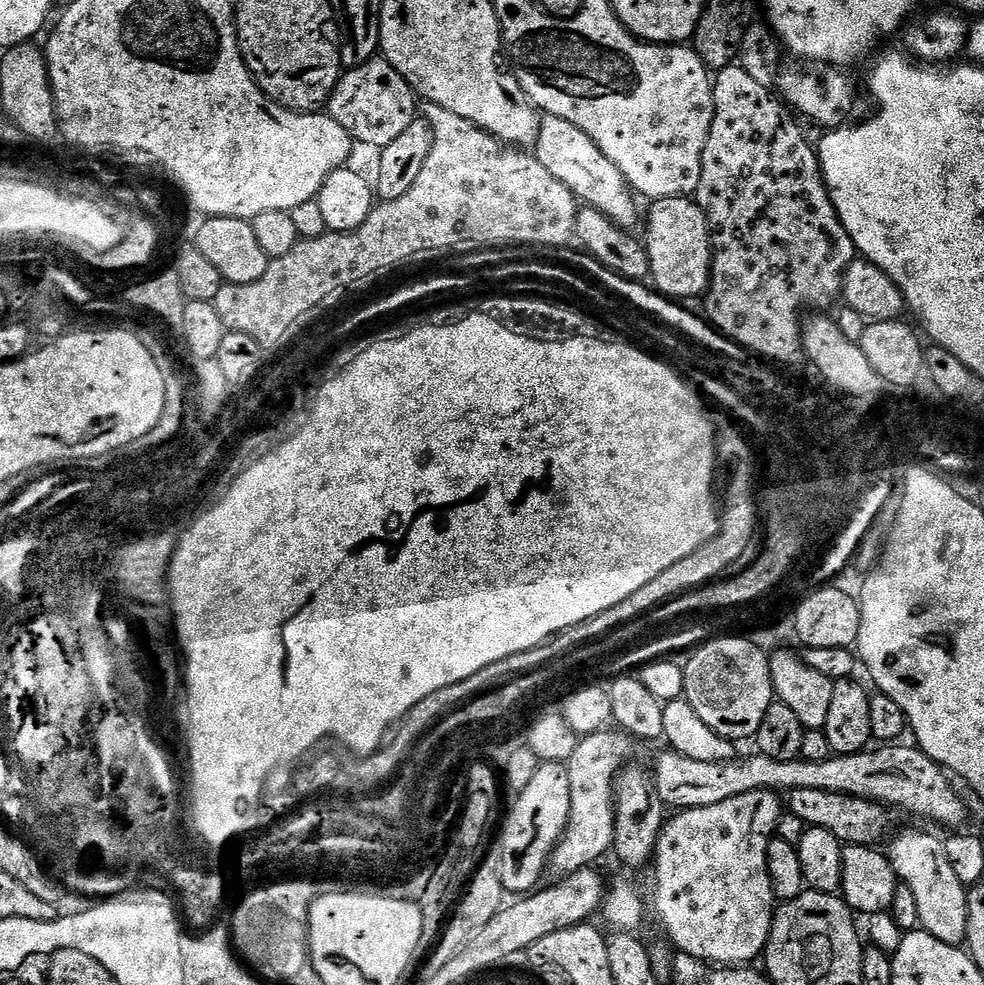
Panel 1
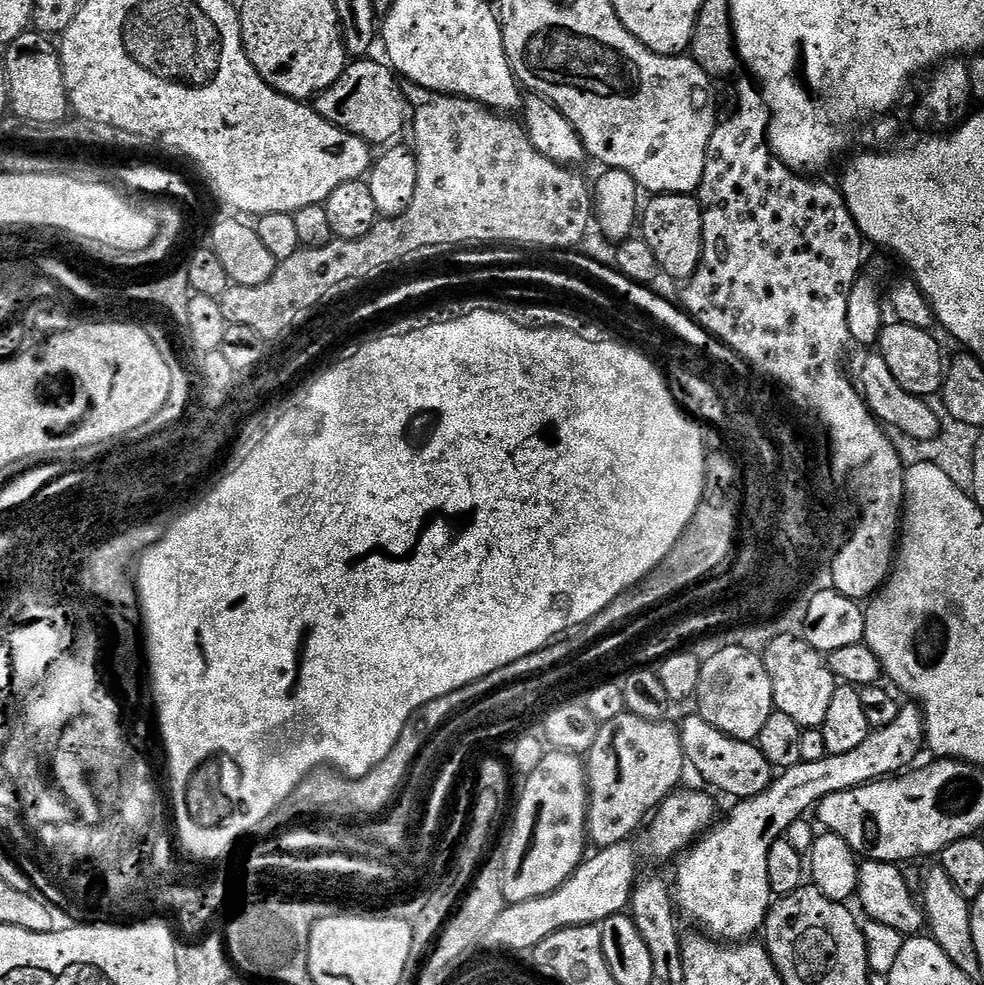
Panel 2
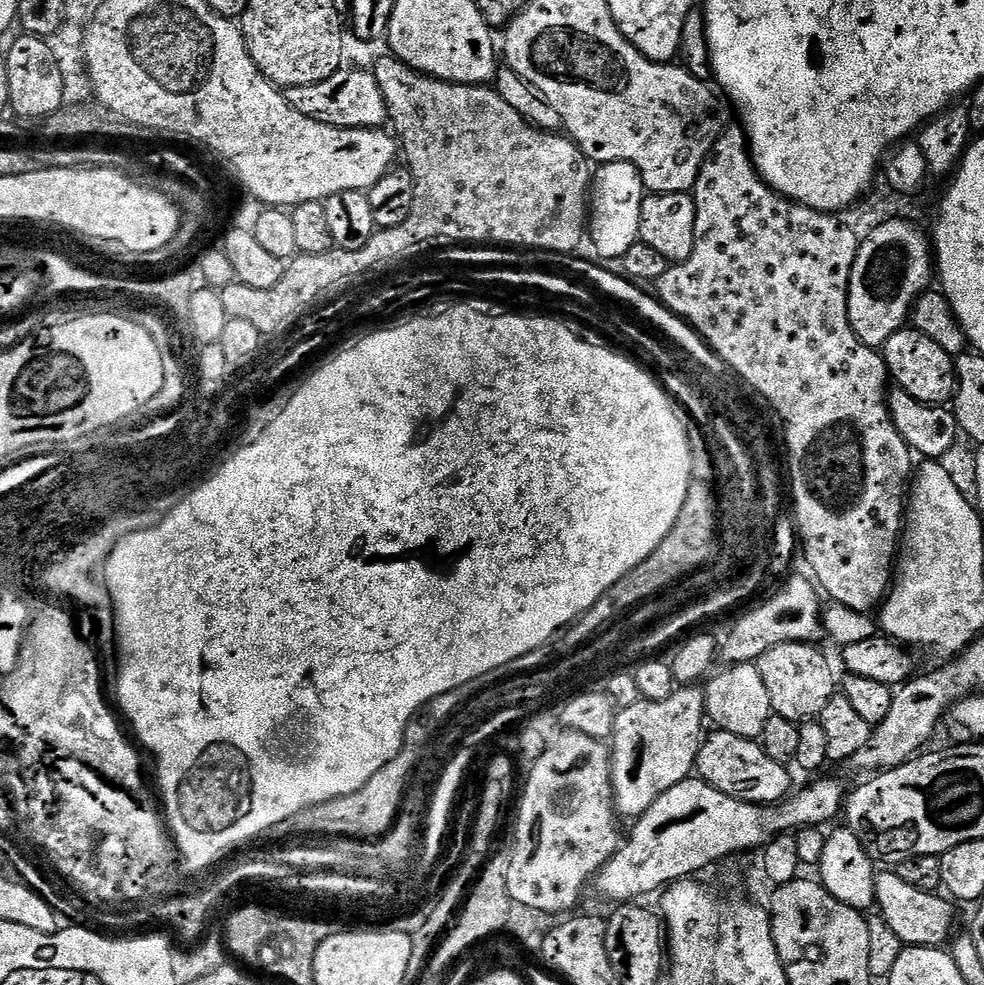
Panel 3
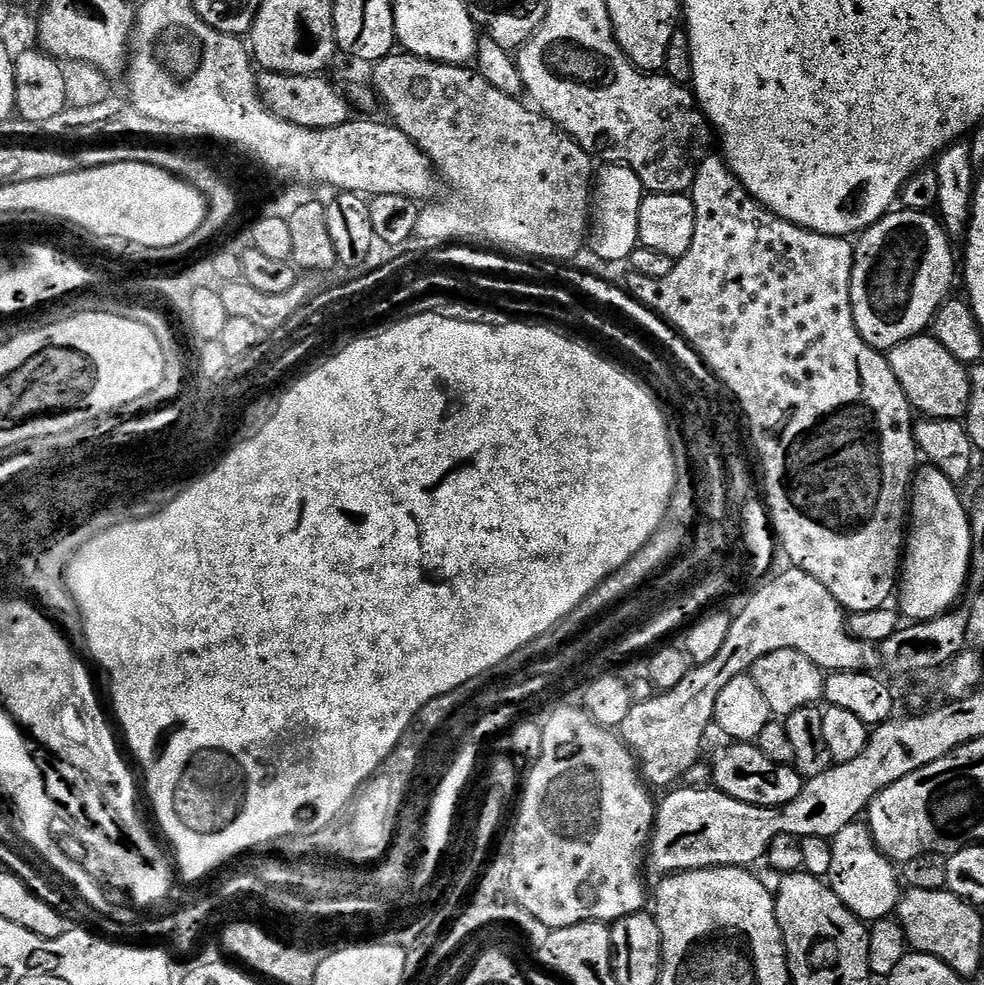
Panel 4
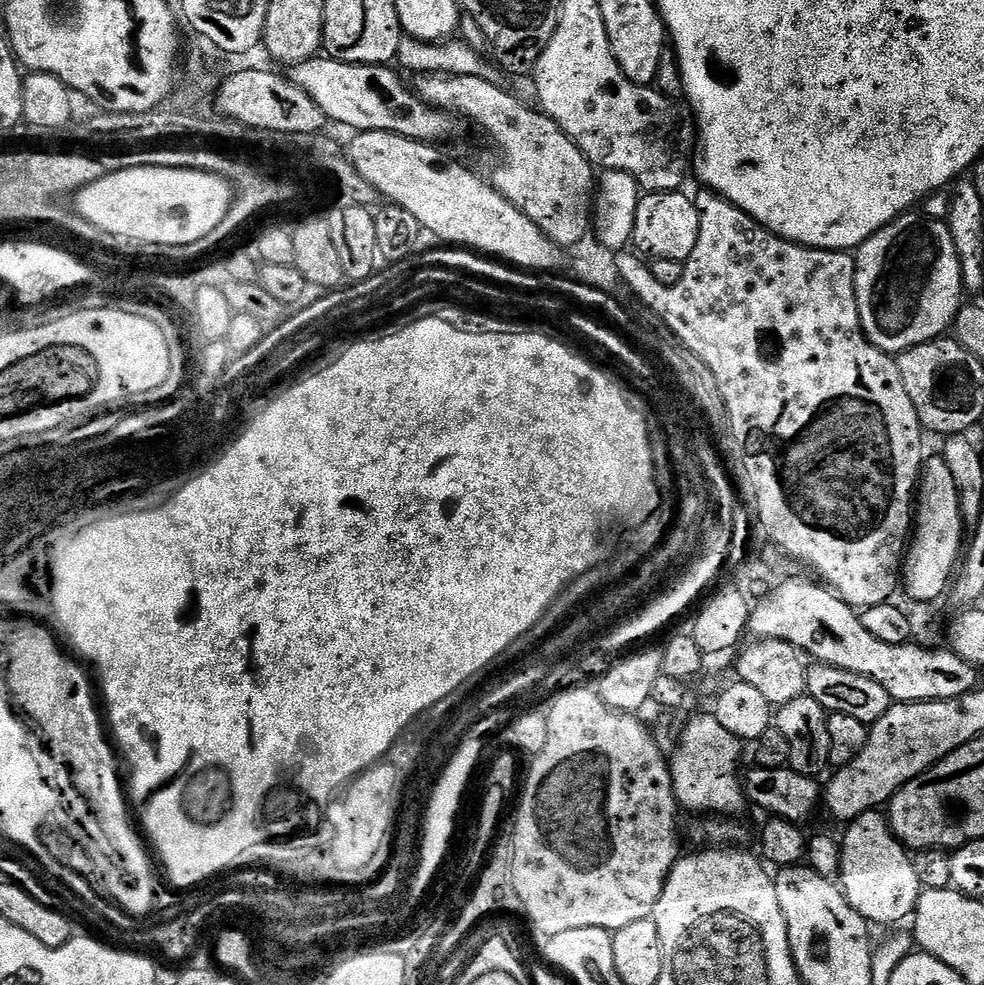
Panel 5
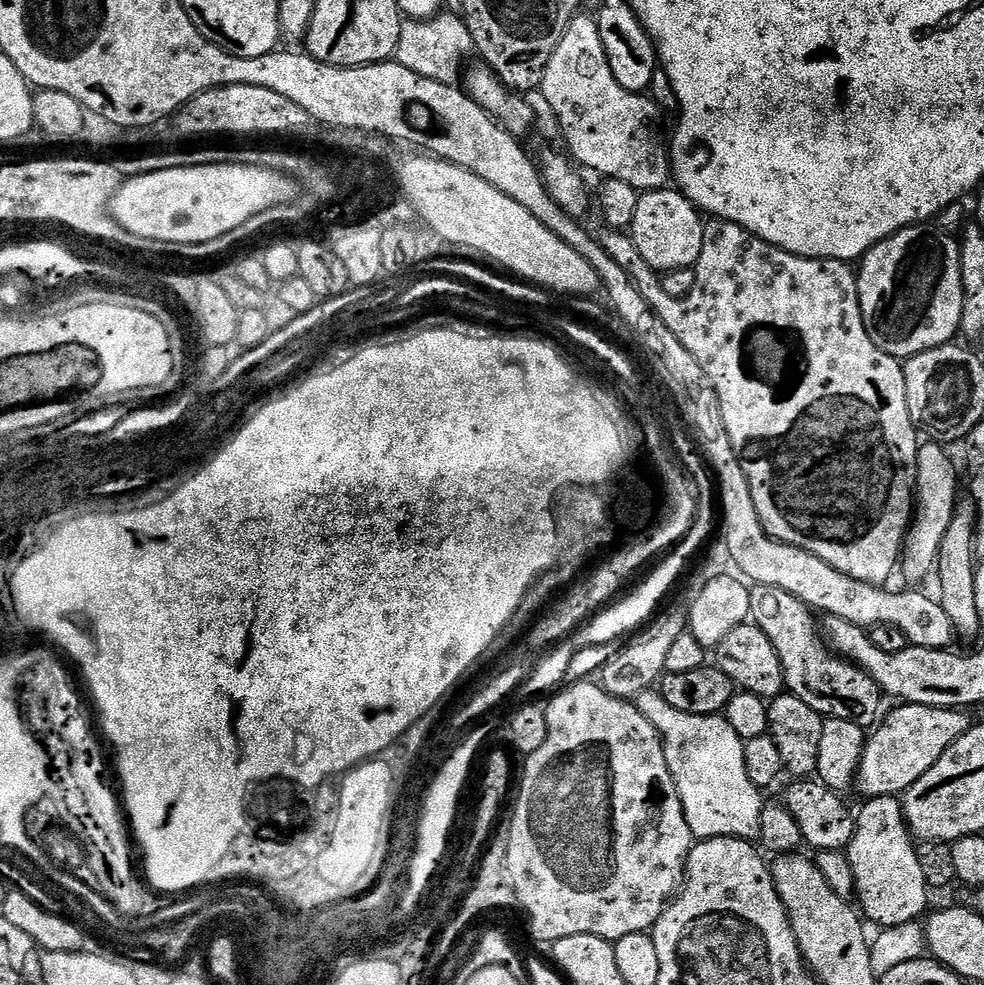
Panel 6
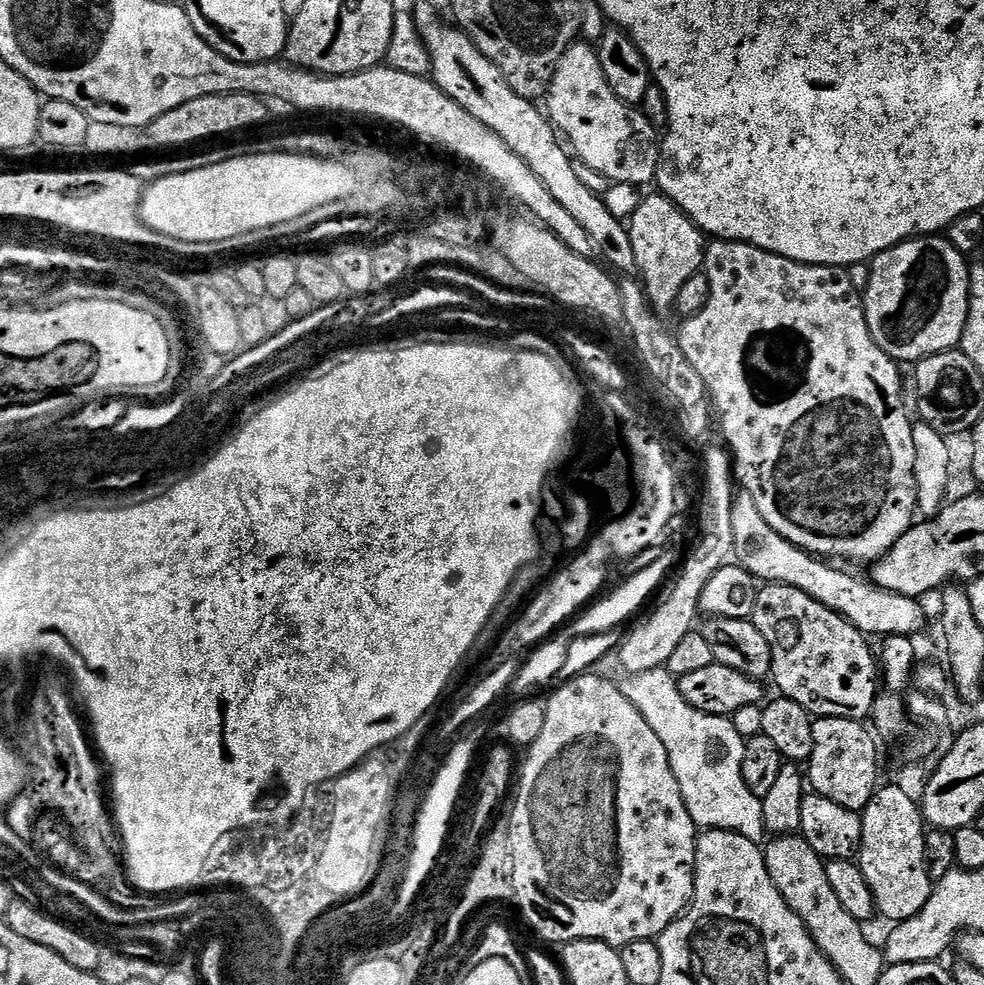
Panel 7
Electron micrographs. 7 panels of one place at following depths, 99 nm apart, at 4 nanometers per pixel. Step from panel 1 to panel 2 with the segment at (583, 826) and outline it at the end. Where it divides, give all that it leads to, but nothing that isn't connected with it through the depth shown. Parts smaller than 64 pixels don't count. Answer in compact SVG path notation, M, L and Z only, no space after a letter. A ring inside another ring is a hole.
M625 710L617 717L601 723L597 740L586 753L588 773L588 839L597 849L625 843L636 832L640 823L660 804L681 787L680 779L686 772L684 741L679 727L667 724L661 718L635 716Z

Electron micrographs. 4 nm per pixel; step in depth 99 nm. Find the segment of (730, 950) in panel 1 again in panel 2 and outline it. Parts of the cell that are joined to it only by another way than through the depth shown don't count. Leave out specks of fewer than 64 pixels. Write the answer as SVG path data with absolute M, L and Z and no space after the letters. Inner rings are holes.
M908 702L908 704L905 703L903 707L901 707L898 718L894 718L894 722L890 722L890 726L882 726L881 728L869 732L866 742L859 744L855 750L849 750L846 754L834 754L833 756L827 755L816 762L801 760L799 764L796 764L792 768L783 769L783 771L773 779L772 785L770 785L766 790L762 790L762 794L758 794L757 796L746 796L739 802L733 803L736 805L733 806L732 813L730 813L725 820L723 817L719 822L713 824L712 827L709 828L691 848L687 849L687 851L679 857L678 863L675 865L675 867L677 866L676 884L674 880L674 900L678 905L679 911L683 913L683 915L685 912L686 915L693 916L693 918L704 927L701 929L703 929L707 935L713 938L719 938L721 941L740 942L745 938L755 937L752 935L754 935L755 932L757 935L757 933L763 929L764 919L768 916L768 910L774 903L772 887L770 886L770 874L766 874L766 857L770 854L770 846L774 846L774 842L781 839L781 837L787 833L790 822L794 822L795 820L801 819L805 814L811 813L813 809L815 809L816 805L819 804L820 800L826 798L826 794L838 794L842 790L850 790L851 788L857 788L863 784L871 784L874 780L891 778L897 774L903 773L905 770L911 769L913 765L917 763L917 761L915 762L916 755L918 755L922 750L925 751L925 748L926 733L924 730L924 713L915 703Z

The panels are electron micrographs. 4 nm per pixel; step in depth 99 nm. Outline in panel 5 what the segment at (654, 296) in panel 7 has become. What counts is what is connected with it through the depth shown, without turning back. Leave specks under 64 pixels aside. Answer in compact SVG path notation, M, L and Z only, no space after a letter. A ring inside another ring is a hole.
M683 191L649 192L641 195L637 202L637 214L631 243L641 257L657 260L658 258L674 258L686 261L696 251L696 243L700 235L700 215L696 209L696 201L691 195L683 196Z

